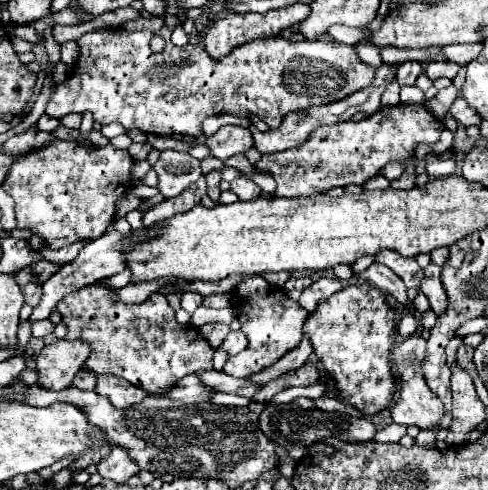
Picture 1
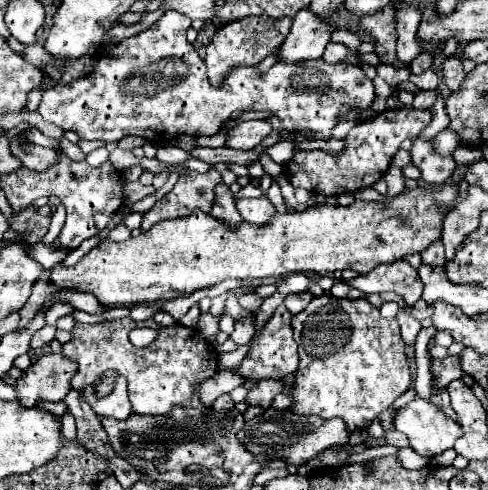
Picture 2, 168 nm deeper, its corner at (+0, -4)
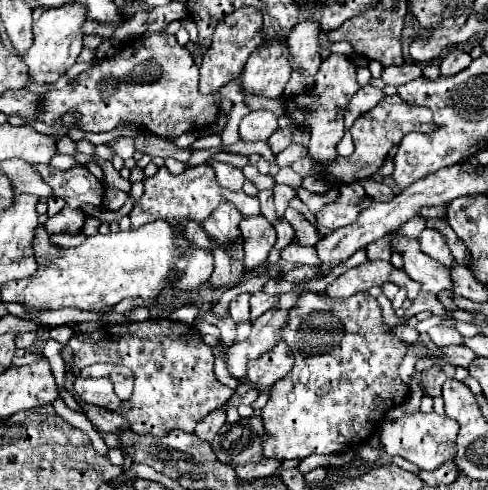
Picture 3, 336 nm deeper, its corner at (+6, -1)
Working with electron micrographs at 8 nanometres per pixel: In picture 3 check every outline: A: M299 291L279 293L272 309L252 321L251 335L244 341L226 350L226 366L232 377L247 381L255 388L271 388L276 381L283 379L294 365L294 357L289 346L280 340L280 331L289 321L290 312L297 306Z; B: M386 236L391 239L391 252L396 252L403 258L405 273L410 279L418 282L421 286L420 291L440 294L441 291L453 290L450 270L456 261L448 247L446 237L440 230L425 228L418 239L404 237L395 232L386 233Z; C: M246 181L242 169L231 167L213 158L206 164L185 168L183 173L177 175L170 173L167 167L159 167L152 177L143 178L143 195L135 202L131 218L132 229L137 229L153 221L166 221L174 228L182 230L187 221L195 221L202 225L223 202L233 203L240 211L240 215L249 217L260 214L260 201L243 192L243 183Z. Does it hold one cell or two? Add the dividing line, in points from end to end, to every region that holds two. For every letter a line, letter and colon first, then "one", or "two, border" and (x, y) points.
A: two, border (279, 339), (270, 350), (252, 359), (247, 364), (245, 379)
B: two, border (418, 239), (419, 247), (425, 253), (450, 269)
C: two, border (205, 164), (212, 170), (214, 179), (221, 186), (231, 190), (241, 190)

